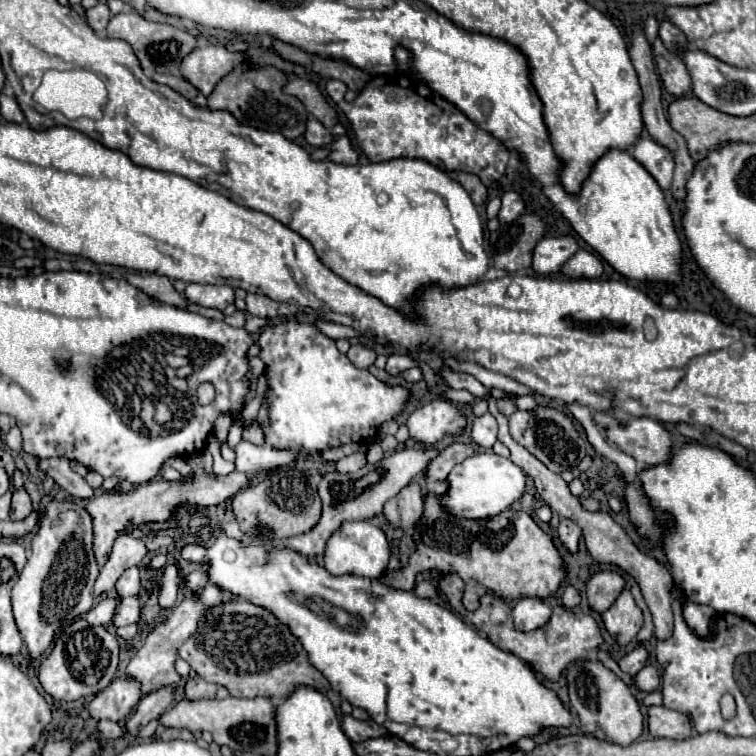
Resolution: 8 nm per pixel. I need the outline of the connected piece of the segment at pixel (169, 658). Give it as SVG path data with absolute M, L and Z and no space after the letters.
M207 584L195 598L185 598L177 608L169 610L169 616L167 616L167 622L157 626L157 630L153 630L143 646L137 650L137 654L131 658L131 662L127 664L125 668L125 676L129 680L135 680L139 682L141 686L141 692L143 694L149 694L153 690L159 690L163 686L171 686L175 682L179 682L179 674L175 672L175 654L177 654L177 648L197 630L199 622L203 620L203 616L207 614L207 610L223 604L223 602L229 602L229 600L237 600L237 596L233 594L227 594L225 590L221 590L217 584Z

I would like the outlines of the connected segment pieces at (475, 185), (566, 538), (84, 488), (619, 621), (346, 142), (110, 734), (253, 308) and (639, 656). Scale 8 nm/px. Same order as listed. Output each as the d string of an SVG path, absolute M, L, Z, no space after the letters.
M451 172L449 174L453 180L457 180L471 196L473 204L483 204L487 200L487 188L483 186L483 182L475 176L475 174L467 174L467 172Z
M561 518L557 532L559 532L559 538L561 538L561 542L565 544L565 548L571 550L571 552L575 552L575 550L577 550L579 536L582 535L581 528L579 528L573 520L569 520L569 518Z
M49 458L45 462L39 460L39 468L51 476L65 492L69 492L71 496L75 498L81 498L81 500L89 500L93 498L93 488L85 482L85 478L81 478L79 474L75 474L71 468L69 468L69 460L63 460L63 458Z
M623 590L613 606L603 612L603 622L619 646L627 646L637 636L643 624L643 614L629 590Z
M341 136L333 142L331 146L331 156L333 162L341 162L341 164L357 164L359 162L359 152L355 150L355 146L351 144L349 136Z
M109 720L99 722L99 732L101 732L101 736L107 738L107 740L119 740L119 738L125 738L125 736L127 736L125 726L121 726L121 724L117 724L117 722L109 722Z
M249 294L247 296L247 312L251 316L265 316L265 318L277 318L279 316L279 302L273 302L267 296L261 294Z
M639 644L637 648L633 648L631 652L627 652L621 660L619 660L619 668L625 672L625 674L631 674L635 676L647 662L647 650Z

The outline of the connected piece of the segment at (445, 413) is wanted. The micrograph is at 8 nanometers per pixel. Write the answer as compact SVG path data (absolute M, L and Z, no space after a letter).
M433 400L417 408L409 420L407 428L415 442L431 446L445 436L459 436L467 426L467 416L449 400Z

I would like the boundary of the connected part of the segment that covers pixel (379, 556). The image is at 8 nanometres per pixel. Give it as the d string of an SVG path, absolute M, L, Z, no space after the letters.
M345 522L327 542L327 550L323 556L323 566L333 576L363 576L363 578L381 578L387 570L391 558L391 546L387 542L385 532L377 522Z

